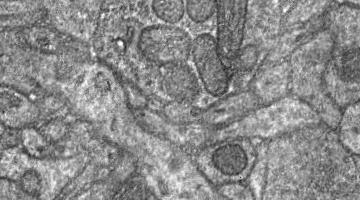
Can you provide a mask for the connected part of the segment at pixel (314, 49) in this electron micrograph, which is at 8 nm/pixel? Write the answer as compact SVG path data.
M324 27L290 54L288 58L290 64L289 94L307 102L318 113L322 124L337 130L342 118L342 109L331 100L323 84L323 74L333 48L333 35L330 30Z

